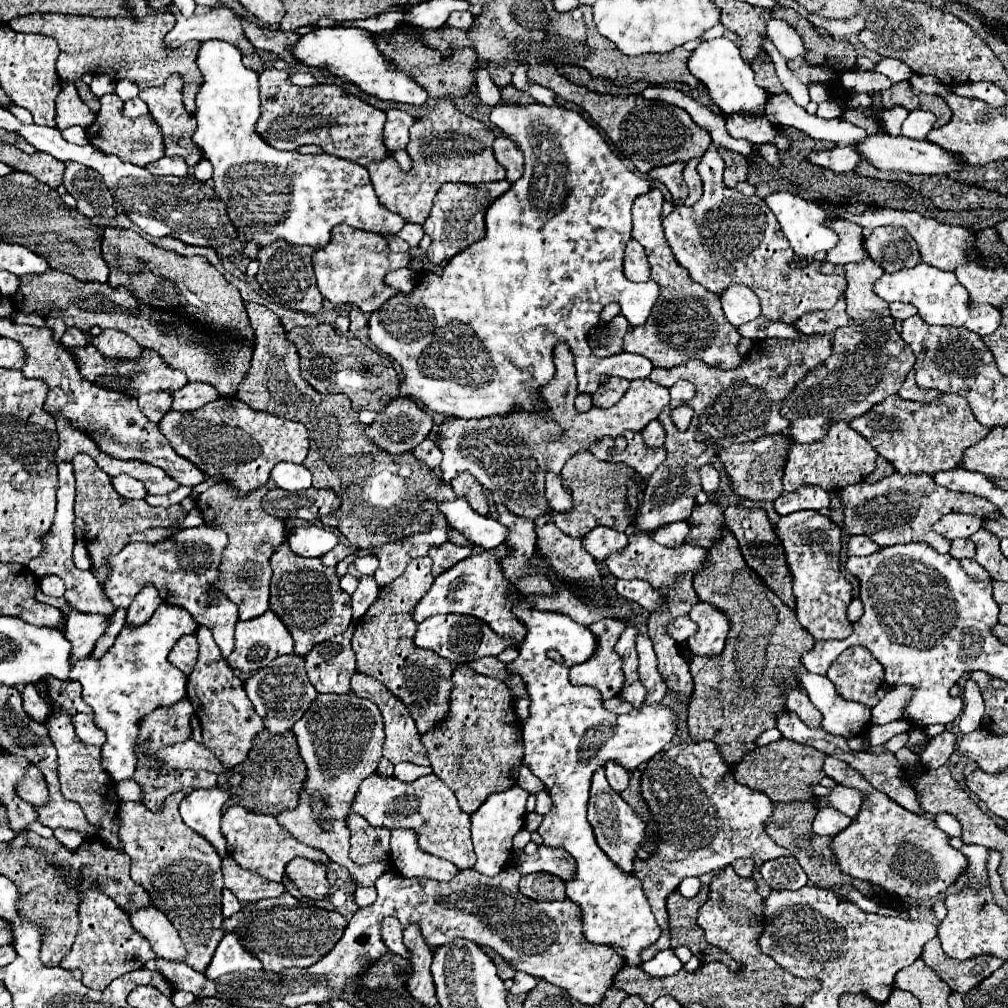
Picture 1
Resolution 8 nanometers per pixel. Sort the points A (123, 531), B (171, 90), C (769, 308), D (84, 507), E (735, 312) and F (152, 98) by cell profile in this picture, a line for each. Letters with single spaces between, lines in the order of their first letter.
A D
B F
C
E

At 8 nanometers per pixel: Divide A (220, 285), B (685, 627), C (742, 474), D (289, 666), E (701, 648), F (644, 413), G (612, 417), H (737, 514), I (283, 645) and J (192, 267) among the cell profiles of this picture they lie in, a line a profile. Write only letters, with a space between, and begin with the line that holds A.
A J
B
C
D
E
F G
H
I

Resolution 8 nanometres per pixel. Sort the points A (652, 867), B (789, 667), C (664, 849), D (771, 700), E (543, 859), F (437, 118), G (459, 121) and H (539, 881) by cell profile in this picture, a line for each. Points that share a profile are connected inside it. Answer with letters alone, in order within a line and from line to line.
A C
B D
E
F G
H

